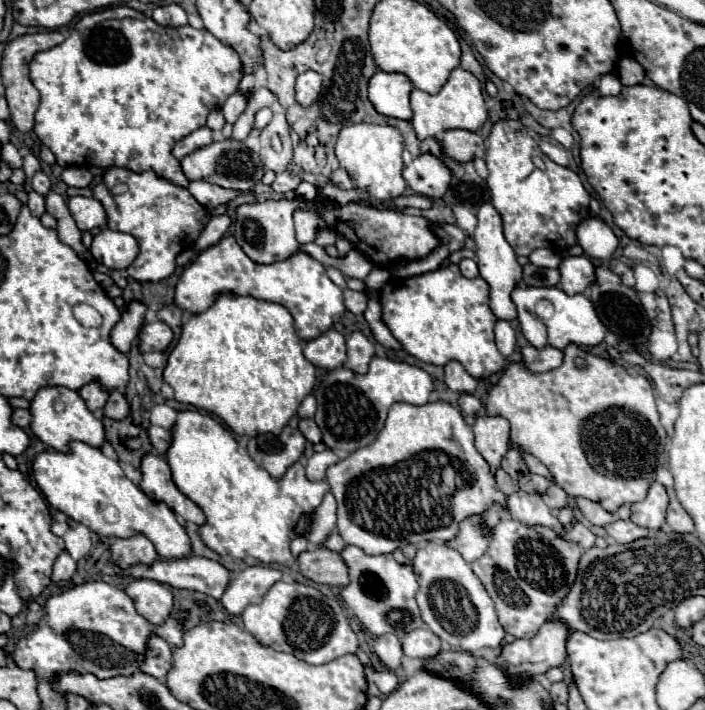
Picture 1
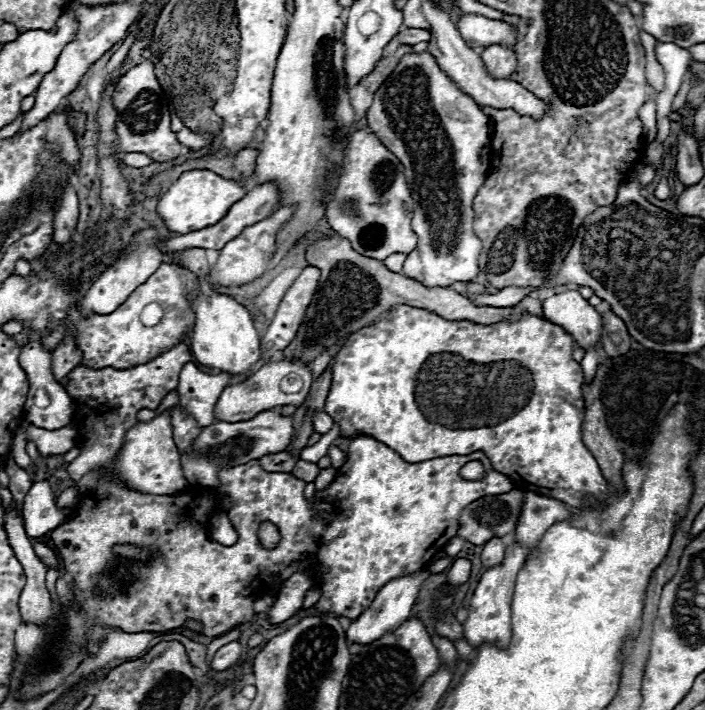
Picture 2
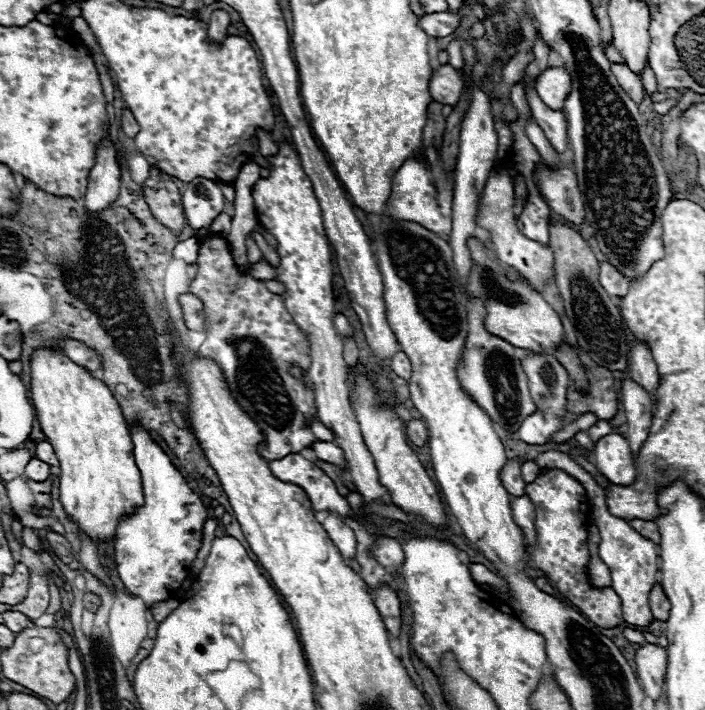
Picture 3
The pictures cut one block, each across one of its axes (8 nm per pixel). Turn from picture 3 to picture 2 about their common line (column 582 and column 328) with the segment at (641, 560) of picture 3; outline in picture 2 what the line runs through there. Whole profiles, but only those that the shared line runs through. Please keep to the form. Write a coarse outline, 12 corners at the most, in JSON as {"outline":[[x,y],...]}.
{"outline":[[334,468],[322,470],[316,478],[316,490],[328,488],[336,476]]}

